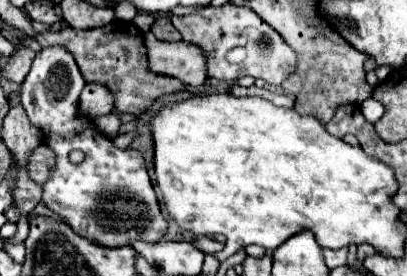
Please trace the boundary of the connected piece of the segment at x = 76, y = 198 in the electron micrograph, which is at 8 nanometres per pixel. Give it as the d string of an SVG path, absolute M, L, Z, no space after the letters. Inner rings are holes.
M63 45L43 47L35 55L31 71L21 85L21 105L25 107L29 121L43 131L47 145L57 155L53 173L51 173L49 181L43 185L43 203L49 209L53 209L61 219L65 219L65 223L73 225L79 235L85 235L87 239L93 239L95 243L113 245L113 247L129 245L133 239L155 243L165 235L167 221L161 215L155 191L151 187L151 179L145 169L143 155L139 151L131 151L131 149L117 149L111 139L107 139L103 133L97 131L93 121L79 115L77 99L79 99L79 93L83 87L85 87L85 81L79 73L79 67L73 61L73 55ZM75 149L81 149L85 153L85 159L77 165L69 161L69 153ZM89 225L101 225L101 227L113 227L113 229L87 229Z

